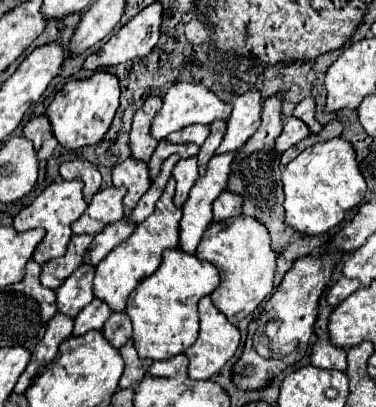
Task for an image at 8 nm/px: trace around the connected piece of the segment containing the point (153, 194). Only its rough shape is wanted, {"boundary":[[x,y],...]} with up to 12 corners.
{"boundary":[[169,156],[159,176],[127,214],[129,222],[139,224],[153,214],[155,202],[171,178],[179,158]]}

